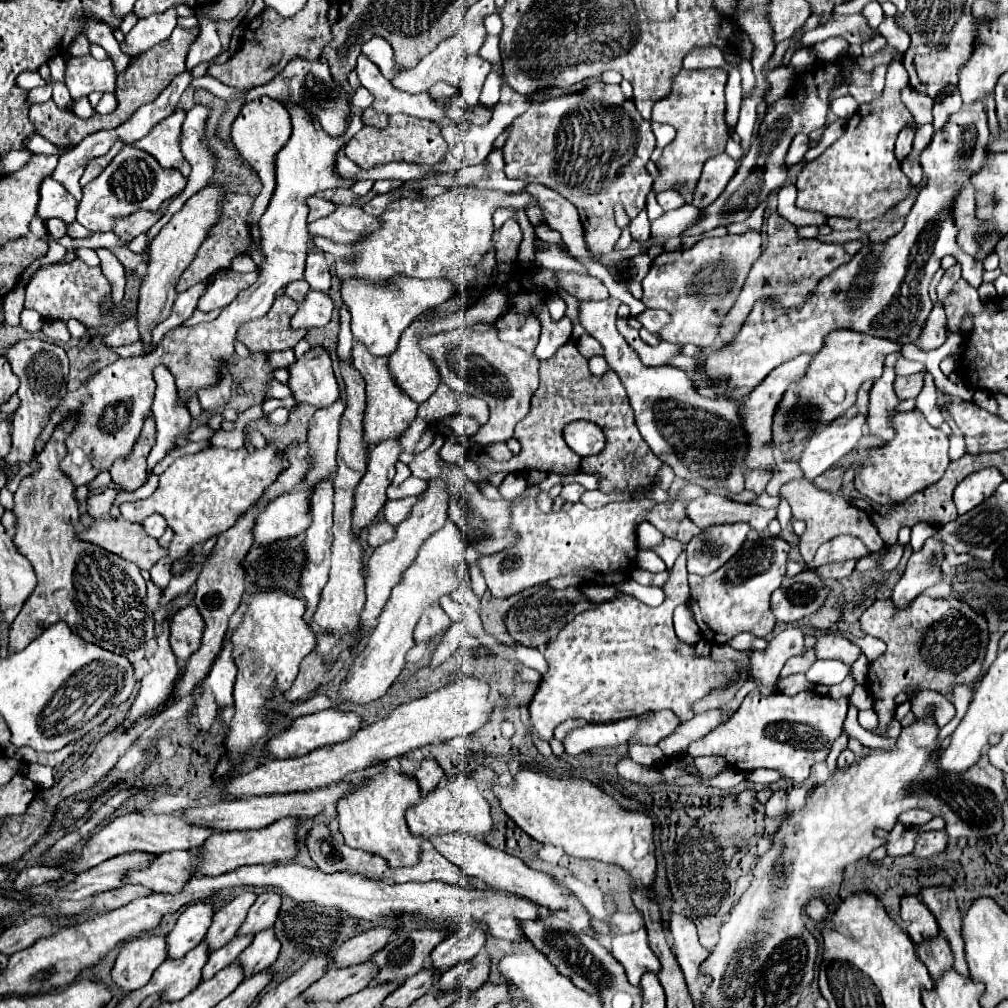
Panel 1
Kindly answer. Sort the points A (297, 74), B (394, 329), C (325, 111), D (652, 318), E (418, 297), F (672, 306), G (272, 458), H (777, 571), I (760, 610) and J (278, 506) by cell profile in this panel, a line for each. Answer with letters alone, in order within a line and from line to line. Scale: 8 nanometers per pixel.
A C
B E
D
F
G
H I
J

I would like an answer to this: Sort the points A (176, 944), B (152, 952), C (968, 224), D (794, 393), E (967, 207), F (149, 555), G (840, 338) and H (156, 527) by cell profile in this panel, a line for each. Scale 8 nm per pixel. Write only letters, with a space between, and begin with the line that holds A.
A
B
C E
D G
F
H

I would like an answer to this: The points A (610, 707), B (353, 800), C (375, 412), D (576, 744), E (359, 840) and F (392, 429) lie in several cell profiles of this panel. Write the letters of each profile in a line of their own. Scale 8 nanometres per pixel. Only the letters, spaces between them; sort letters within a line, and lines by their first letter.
A
B E
C F
D

